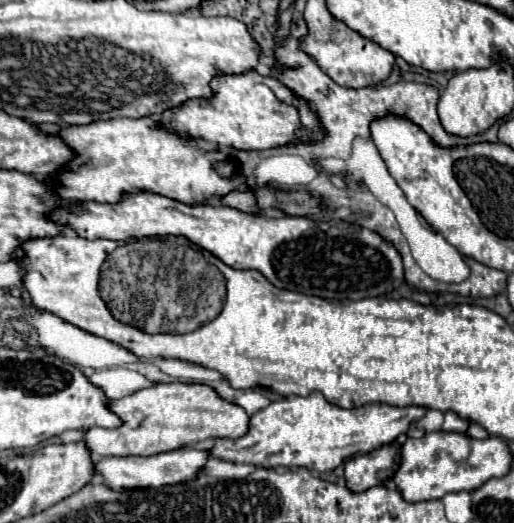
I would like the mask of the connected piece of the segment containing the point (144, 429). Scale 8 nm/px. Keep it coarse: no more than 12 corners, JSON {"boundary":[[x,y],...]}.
{"boundary":[[202,384],[110,400],[88,428],[94,460],[152,456],[246,434],[248,414]]}

